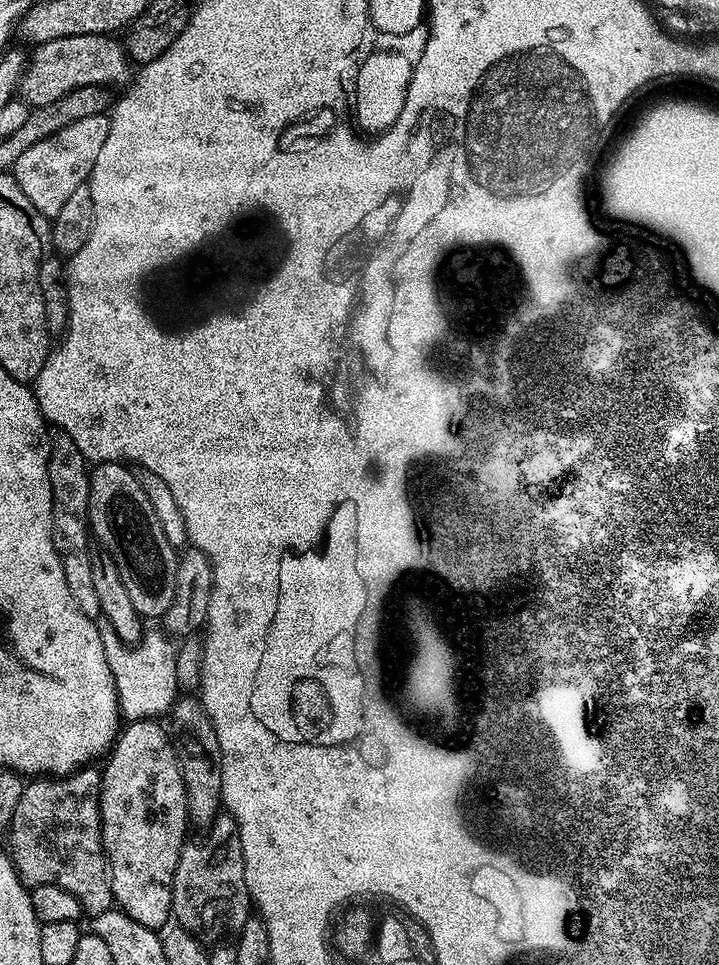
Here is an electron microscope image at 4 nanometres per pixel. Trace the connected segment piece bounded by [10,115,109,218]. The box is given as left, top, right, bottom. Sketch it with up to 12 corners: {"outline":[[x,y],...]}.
{"outline":[[109,117],[81,118],[19,155],[10,175],[44,216],[87,184]]}

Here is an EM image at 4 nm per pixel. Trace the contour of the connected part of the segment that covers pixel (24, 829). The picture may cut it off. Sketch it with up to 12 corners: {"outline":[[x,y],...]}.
{"outline":[[101,775],[29,779],[6,833],[20,879],[114,906]]}

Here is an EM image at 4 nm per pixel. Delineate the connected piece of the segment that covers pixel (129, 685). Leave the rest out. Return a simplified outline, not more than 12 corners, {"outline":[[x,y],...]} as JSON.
{"outline":[[98,627],[121,715],[167,715],[178,698],[174,642],[125,645]]}

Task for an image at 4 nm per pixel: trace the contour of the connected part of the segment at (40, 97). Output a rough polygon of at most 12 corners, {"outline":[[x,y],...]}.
{"outline":[[112,34],[35,45],[19,95],[32,108],[78,86],[127,85]]}

